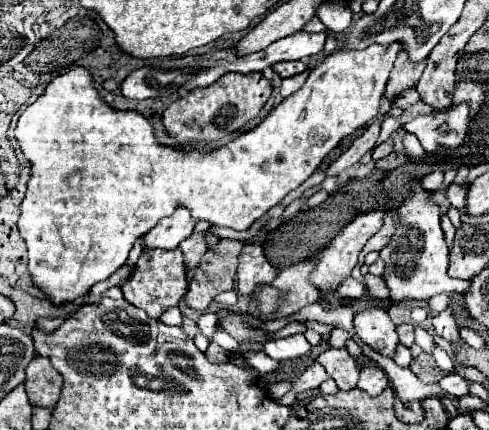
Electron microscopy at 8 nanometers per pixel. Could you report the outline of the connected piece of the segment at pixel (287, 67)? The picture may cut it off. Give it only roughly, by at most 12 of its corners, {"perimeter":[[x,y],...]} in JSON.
{"perimeter":[[278,62],[274,68],[280,78],[304,72],[304,62]]}

